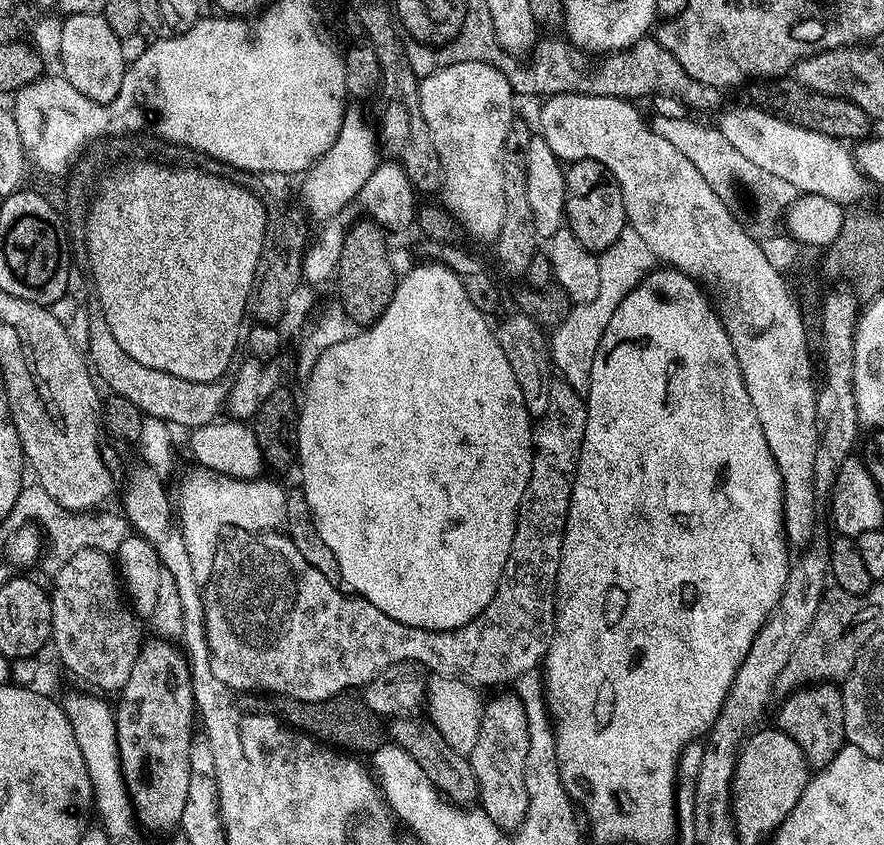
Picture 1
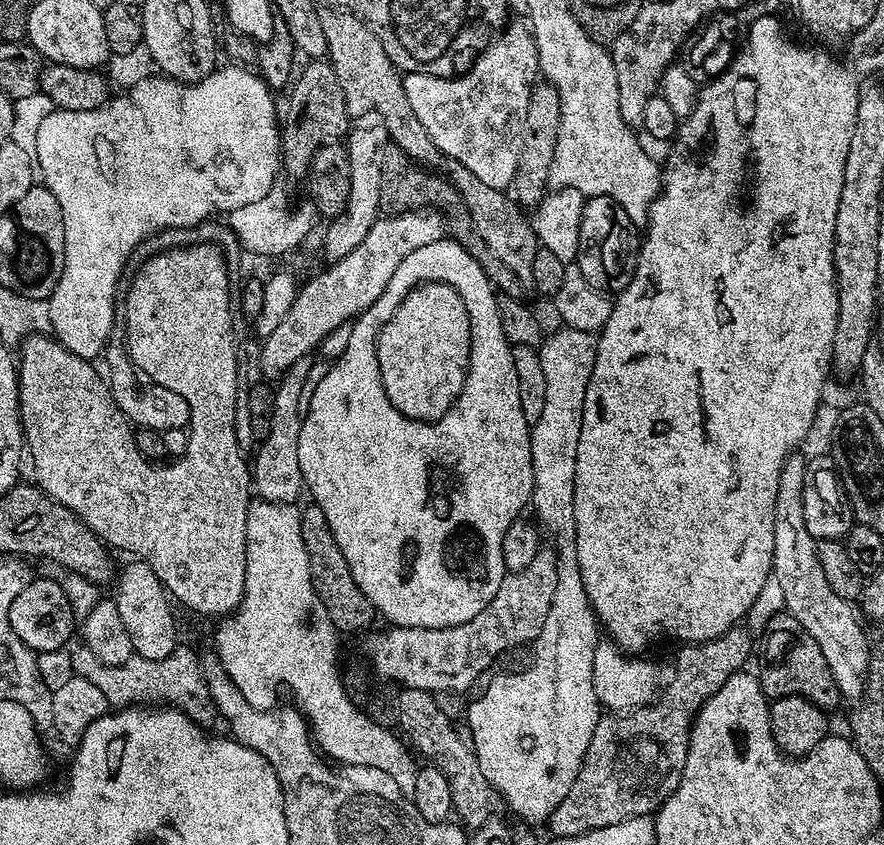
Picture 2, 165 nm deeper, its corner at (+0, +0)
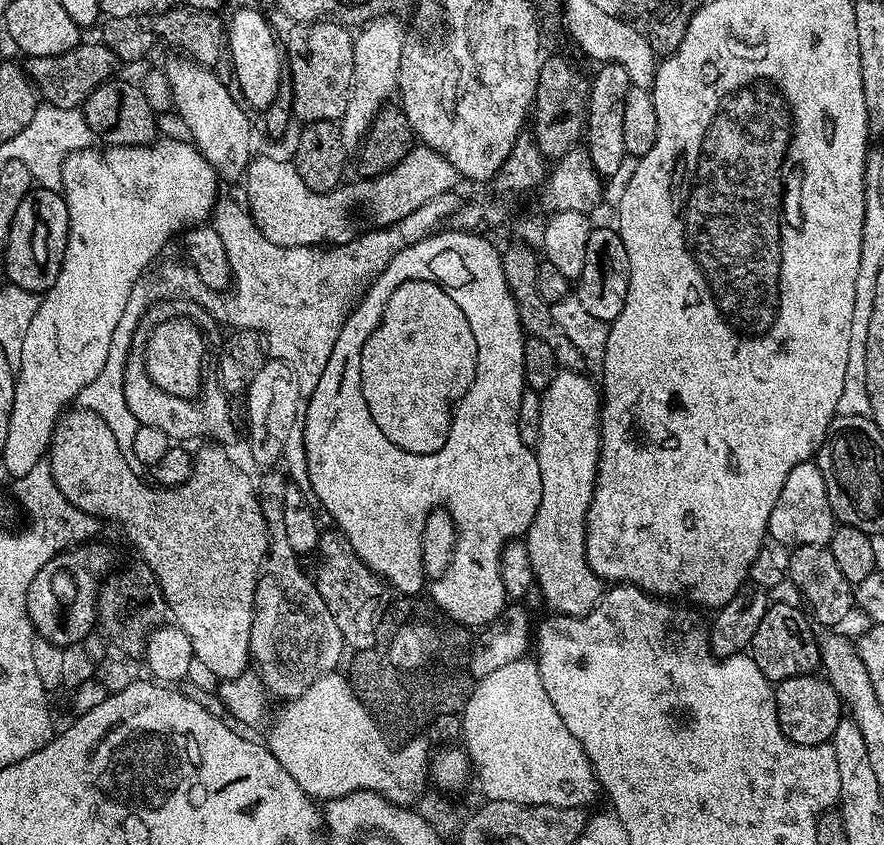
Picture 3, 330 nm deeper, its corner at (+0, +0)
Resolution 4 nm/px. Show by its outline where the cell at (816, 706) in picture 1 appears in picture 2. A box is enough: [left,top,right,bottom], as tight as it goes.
[758,610,842,710]

